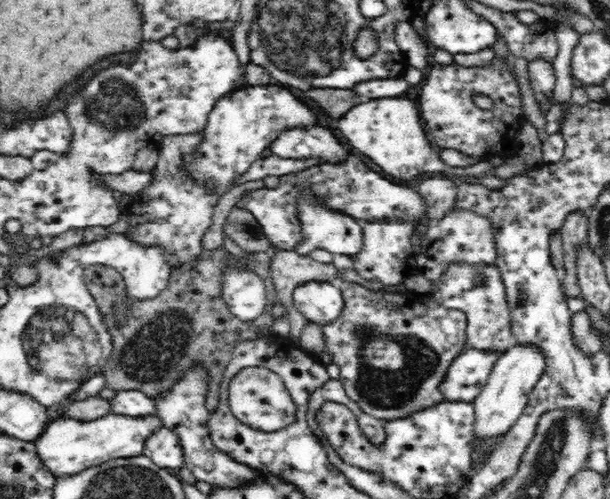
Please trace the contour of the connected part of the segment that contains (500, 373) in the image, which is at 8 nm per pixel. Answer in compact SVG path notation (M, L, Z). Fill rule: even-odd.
M512 346L495 361L492 373L480 395L472 401L475 439L492 439L508 433L528 404L528 395L544 371L544 356L532 346Z

